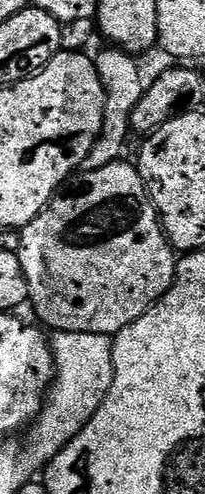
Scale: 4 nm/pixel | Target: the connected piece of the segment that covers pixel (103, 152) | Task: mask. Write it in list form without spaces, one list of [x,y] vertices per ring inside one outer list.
[[[118,47],[101,49],[95,57],[97,74],[100,76],[102,87],[105,92],[104,120],[101,124],[101,132],[92,152],[84,158],[81,164],[81,171],[96,171],[99,168],[107,167],[112,162],[121,159],[121,154],[128,136],[130,137],[130,118],[140,102],[146,87],[145,80],[136,64],[137,59],[121,50]]]

